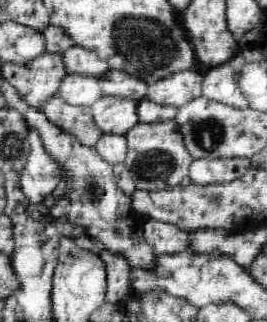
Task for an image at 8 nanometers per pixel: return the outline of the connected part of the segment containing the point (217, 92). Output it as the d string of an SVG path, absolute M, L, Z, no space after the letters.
M228 63L211 67L203 76L205 98L242 110L250 107L247 98L238 86L239 74Z

